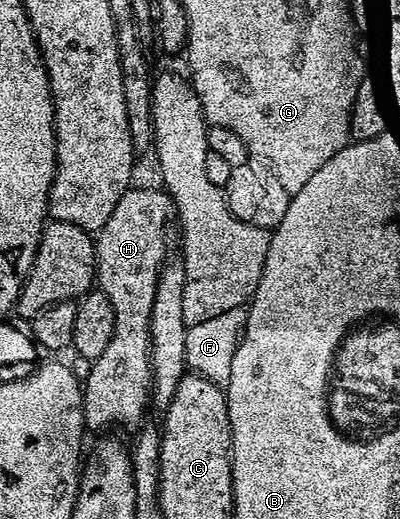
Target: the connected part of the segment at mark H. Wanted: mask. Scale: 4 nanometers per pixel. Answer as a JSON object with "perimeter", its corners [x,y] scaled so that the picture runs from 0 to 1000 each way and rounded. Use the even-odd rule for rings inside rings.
{"perimeter":[[[338,360],[310,368],[293,387],[283,410],[263,426],[258,439],[235,455],[238,534],[245,559],[273,572],[273,588],[283,588],[283,649],[273,649],[273,665],[263,680],[243,688],[228,701],[228,717],[218,732],[205,732],[208,748],[208,813],[238,834],[258,834],[265,823],[328,823],[360,805],[358,788],[373,776],[378,751],[375,688],[375,597],[383,595],[385,561],[395,545],[400,520],[410,513],[408,489],[418,484],[418,428],[430,428],[433,401],[418,370],[388,360]]]}

